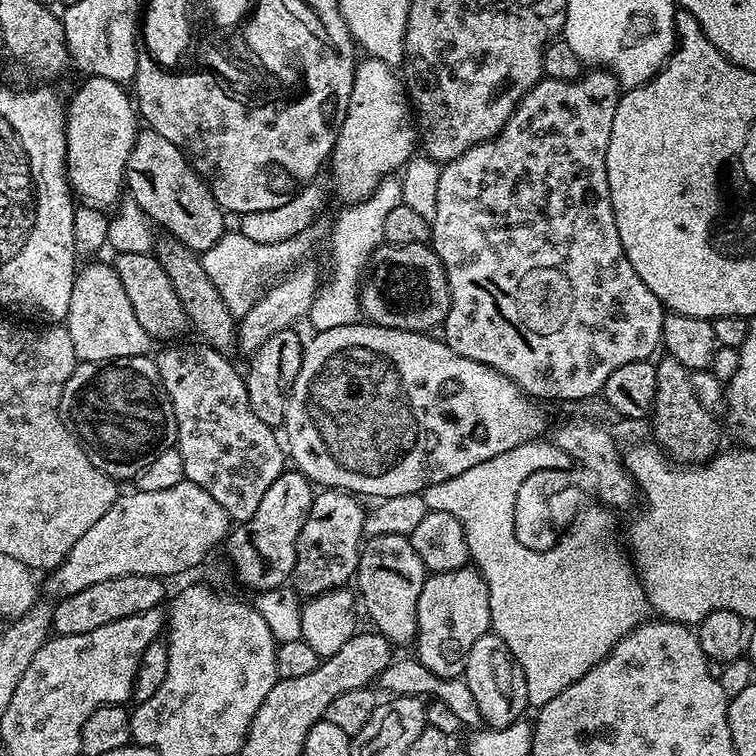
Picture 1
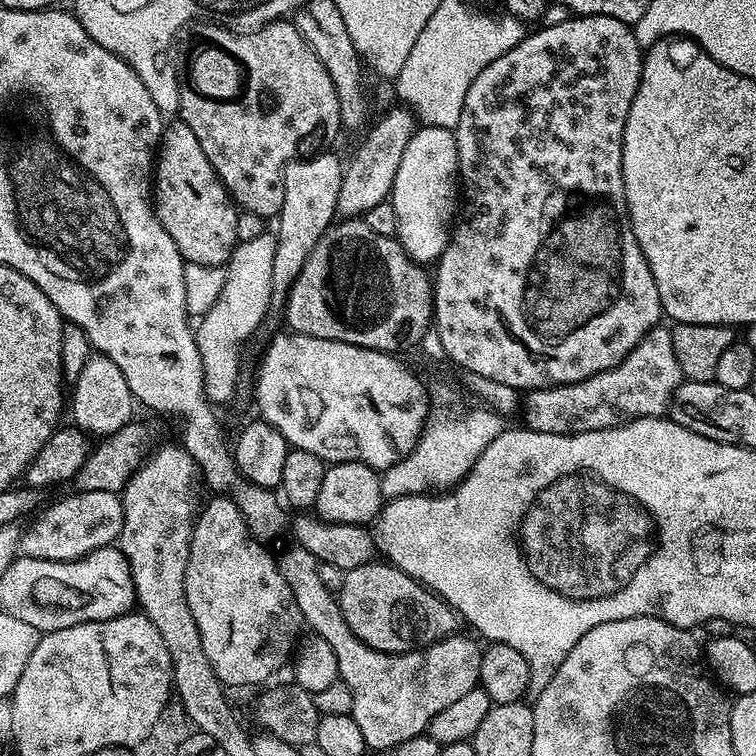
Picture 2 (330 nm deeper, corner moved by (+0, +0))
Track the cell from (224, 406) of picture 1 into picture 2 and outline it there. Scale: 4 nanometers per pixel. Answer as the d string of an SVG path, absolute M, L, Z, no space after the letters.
M293 543L284 553L279 553L278 563L282 578L286 578L286 586L290 586L294 602L300 611L300 619L313 633L320 635L330 644L337 658L339 679L350 686L350 694L354 694L354 706L351 716L358 722L358 730L362 730L362 738L369 749L383 750L393 748L427 733L428 723L438 714L438 710L446 710L453 702L458 702L462 694L466 694L480 682L480 653L481 645L476 645L475 639L467 640L461 634L453 634L444 640L427 644L425 648L416 648L413 652L379 652L366 646L346 626L346 618L342 618L337 597L334 592L323 584L319 577L321 563L302 545Z

